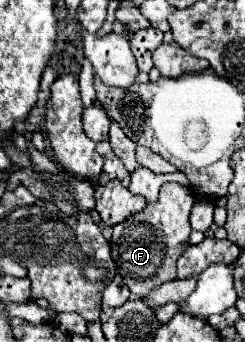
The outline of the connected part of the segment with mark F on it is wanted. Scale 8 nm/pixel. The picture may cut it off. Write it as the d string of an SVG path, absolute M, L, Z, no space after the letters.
M173 182L163 184L157 202L147 204L141 212L137 212L137 216L129 216L129 220L123 220L123 224L113 226L111 254L117 272L125 278L125 284L129 284L133 296L143 298L155 286L167 280L175 280L175 262L189 244L189 212L193 204L195 198L189 188Z

